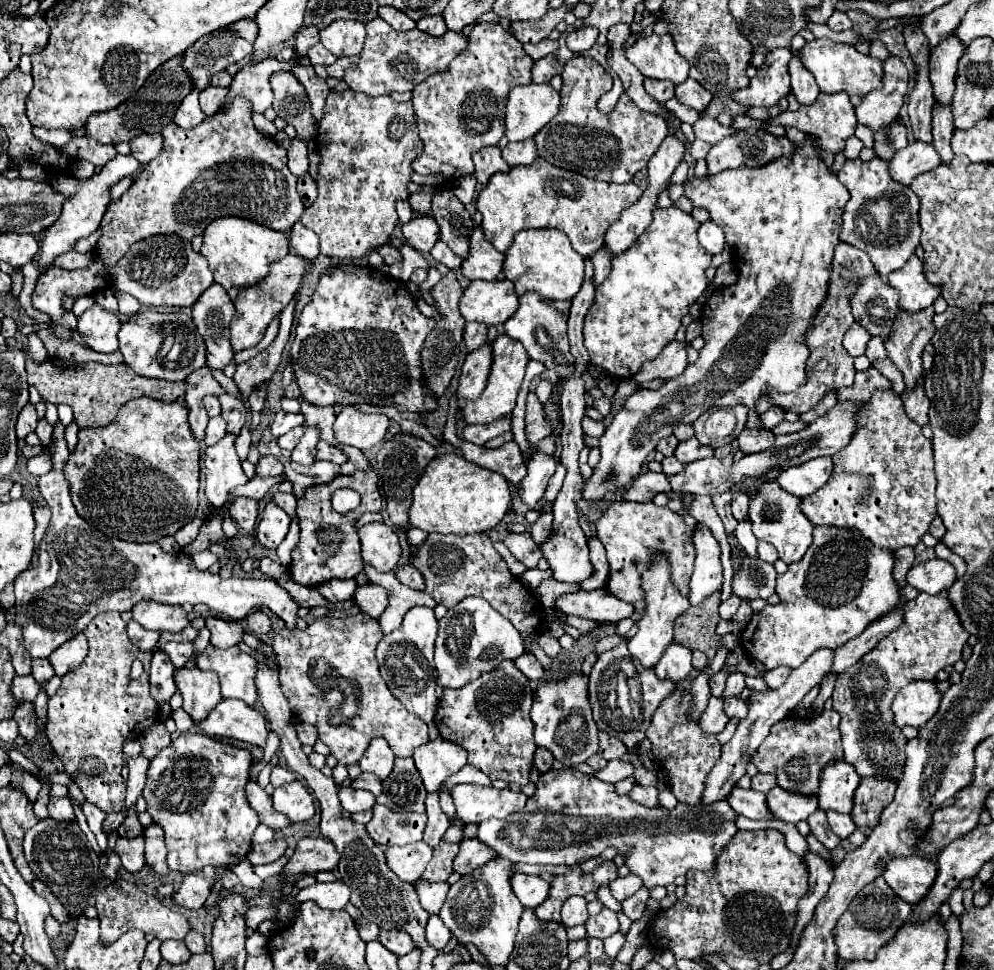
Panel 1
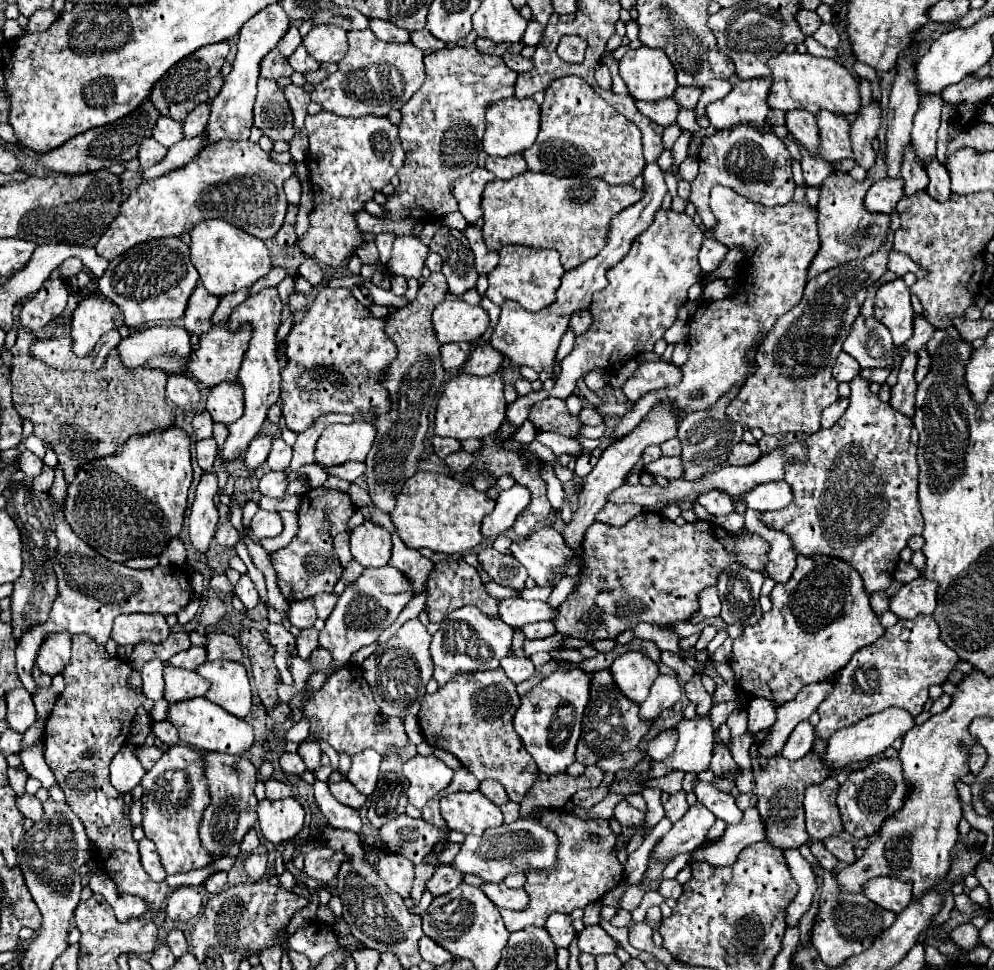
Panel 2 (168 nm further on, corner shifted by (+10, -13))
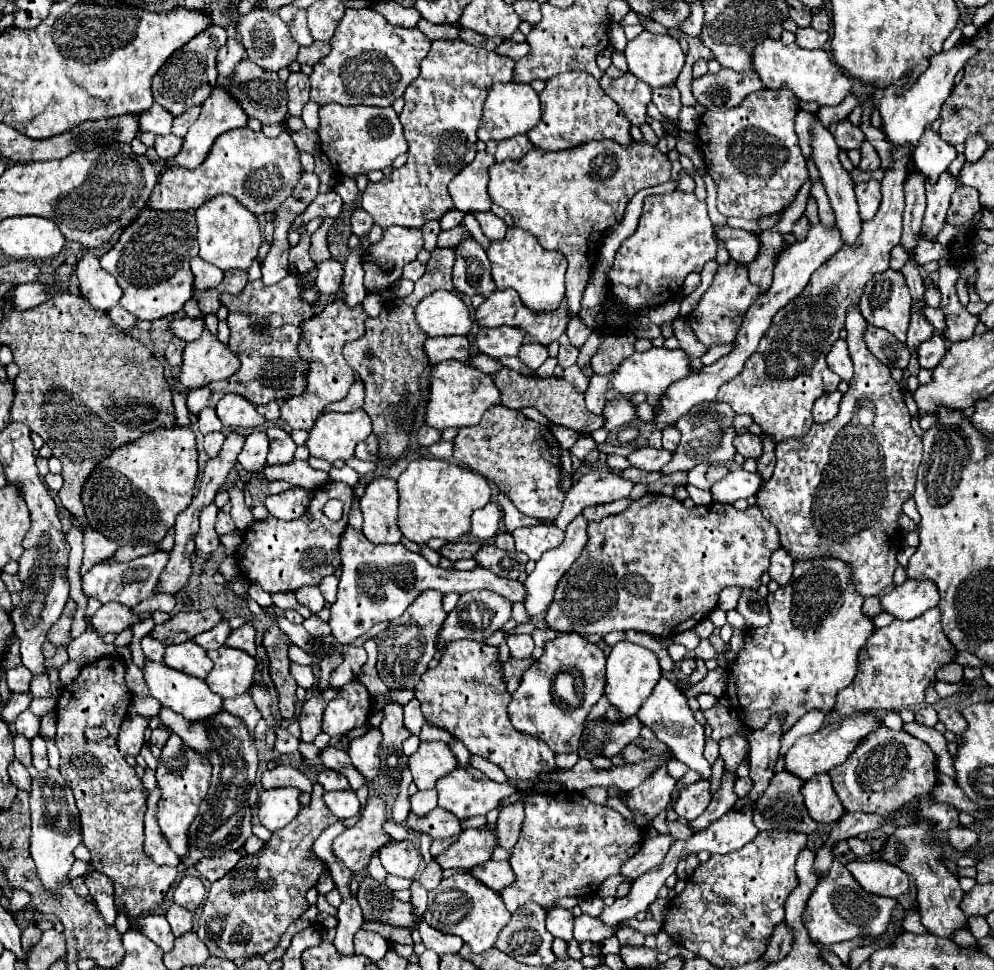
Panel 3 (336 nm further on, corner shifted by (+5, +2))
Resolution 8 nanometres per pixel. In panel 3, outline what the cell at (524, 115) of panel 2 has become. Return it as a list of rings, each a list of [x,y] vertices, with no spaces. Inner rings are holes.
[[[496,83],[486,97],[486,105],[482,109],[482,121],[478,125],[478,139],[490,141],[490,139],[506,139],[514,137],[518,133],[530,131],[540,121],[540,103],[538,93],[528,83]]]

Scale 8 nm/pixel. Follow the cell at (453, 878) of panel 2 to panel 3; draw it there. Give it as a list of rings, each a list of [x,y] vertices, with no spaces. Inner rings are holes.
[[[432,859],[432,861],[426,865],[426,869],[420,873],[418,881],[420,881],[420,885],[422,885],[424,889],[428,889],[428,891],[436,889],[438,883],[442,881],[442,869],[440,869],[440,865]]]

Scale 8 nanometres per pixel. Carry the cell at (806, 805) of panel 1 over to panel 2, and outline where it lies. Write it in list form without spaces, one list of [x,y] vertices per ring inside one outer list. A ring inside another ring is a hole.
[[[749,808],[745,810],[741,824],[727,826],[725,836],[719,842],[711,842],[705,848],[695,850],[693,860],[709,862],[713,866],[733,864],[743,848],[761,840],[765,840],[765,826],[761,824],[761,814],[757,812],[757,808]]]

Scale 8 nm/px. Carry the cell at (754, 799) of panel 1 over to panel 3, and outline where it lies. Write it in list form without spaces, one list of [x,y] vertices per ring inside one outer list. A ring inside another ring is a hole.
[[[662,677],[658,681],[656,689],[652,691],[652,695],[646,699],[646,703],[636,713],[636,717],[642,721],[642,725],[646,725],[654,731],[658,741],[666,743],[674,751],[678,761],[686,763],[692,771],[702,773],[702,777],[710,781],[712,765],[702,755],[704,753],[704,727],[694,719],[688,703],[686,703],[686,697],[682,695],[682,691],[672,681]]]

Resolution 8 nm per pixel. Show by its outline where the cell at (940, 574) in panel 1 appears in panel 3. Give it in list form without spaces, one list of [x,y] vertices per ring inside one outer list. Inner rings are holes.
[[[904,581],[880,599],[882,611],[894,619],[910,621],[938,605],[938,589],[932,581]]]

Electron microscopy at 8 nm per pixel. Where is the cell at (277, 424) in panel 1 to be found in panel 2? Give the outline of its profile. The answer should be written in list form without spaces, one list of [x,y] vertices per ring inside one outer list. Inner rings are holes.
[[[257,436],[257,438],[249,444],[247,454],[245,454],[245,464],[247,464],[247,470],[249,470],[249,472],[255,472],[255,470],[259,468],[259,464],[265,462],[271,444],[273,444],[273,438],[271,438],[271,436]]]

